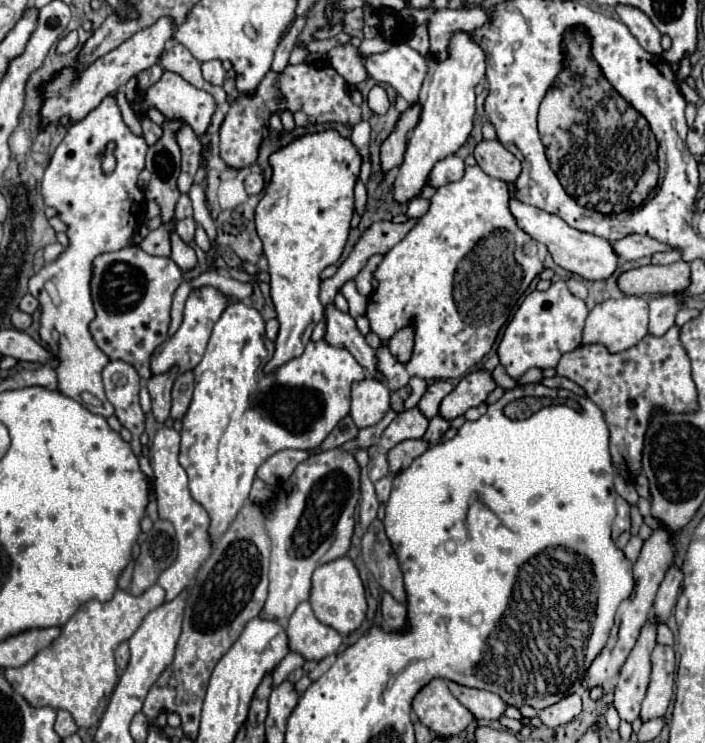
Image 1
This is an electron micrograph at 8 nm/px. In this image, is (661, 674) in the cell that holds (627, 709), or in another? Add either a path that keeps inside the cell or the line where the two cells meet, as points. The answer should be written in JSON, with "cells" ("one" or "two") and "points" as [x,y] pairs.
{"cells":"two","points":[[639,717],[642,701],[646,696],[649,680],[651,677],[651,654],[654,650],[654,647],[656,647],[657,644]]}

